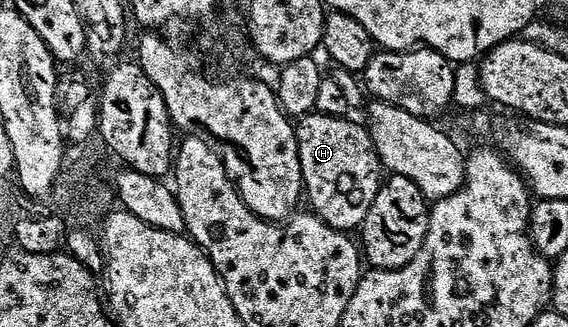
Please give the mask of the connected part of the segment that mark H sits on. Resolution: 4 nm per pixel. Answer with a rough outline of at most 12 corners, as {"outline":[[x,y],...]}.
{"outline":[[344,117],[298,122],[310,208],[358,230],[385,173],[370,132]]}

